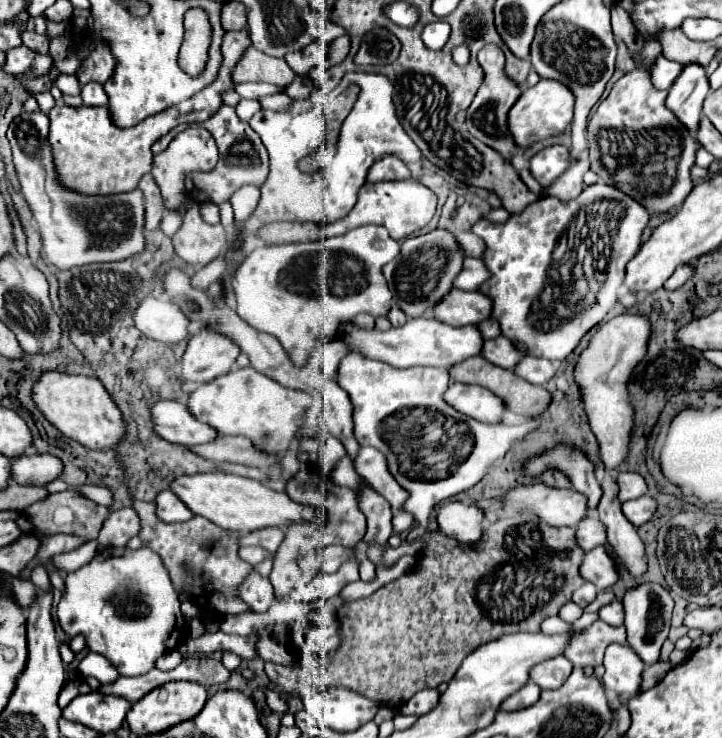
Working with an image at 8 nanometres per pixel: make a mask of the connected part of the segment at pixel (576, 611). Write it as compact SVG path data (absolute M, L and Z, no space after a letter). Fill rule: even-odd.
M570 601L570 603L566 603L566 605L560 609L560 613L558 613L558 615L560 615L560 619L564 619L568 625L572 625L572 623L582 615L582 613L584 613L584 609Z

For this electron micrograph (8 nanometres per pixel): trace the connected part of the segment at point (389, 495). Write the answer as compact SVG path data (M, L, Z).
M362 447L358 457L354 459L354 469L392 505L394 511L402 509L408 499L408 491L404 491L390 475L386 459L380 451L376 451L376 447Z

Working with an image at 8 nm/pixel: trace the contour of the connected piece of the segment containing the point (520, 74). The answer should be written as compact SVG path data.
M502 41L496 43L496 45L500 45L502 51L506 53L506 73L508 73L512 79L516 79L516 83L522 87L522 85L526 83L526 77L528 77L530 69L532 69L530 61L522 61L522 59L518 59L516 55L512 55L512 51L508 51L508 47L506 47Z

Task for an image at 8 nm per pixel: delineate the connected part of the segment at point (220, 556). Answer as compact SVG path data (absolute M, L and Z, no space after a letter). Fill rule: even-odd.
M134 503L134 509L142 519L140 537L152 551L162 557L176 591L180 591L182 585L192 587L188 591L188 599L198 607L218 615L237 615L252 611L238 593L240 583L252 571L252 565L238 557L238 531L224 531L204 517L192 517L184 523L164 523L156 515L156 503ZM186 567L190 567L190 571L186 571Z

